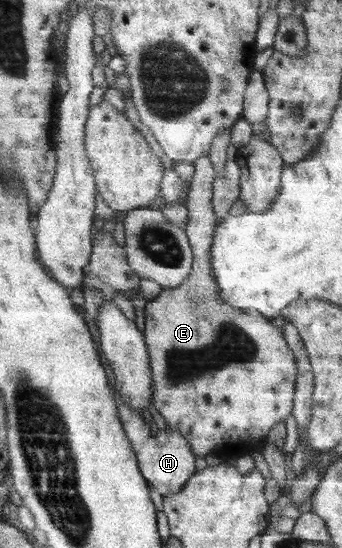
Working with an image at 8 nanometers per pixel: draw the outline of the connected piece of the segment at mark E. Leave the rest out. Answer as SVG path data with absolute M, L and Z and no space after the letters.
M208 155L194 165L195 174L185 202L189 209L185 230L193 248L193 272L179 288L163 288L156 299L145 306L144 335L154 381L153 412L164 417L170 430L178 431L188 439L197 457L217 453L236 456L263 446L274 427L293 413L298 363L283 329L274 327L270 319L257 310L234 309L222 301L211 264L211 247L218 224L213 206L213 183L218 173Z

